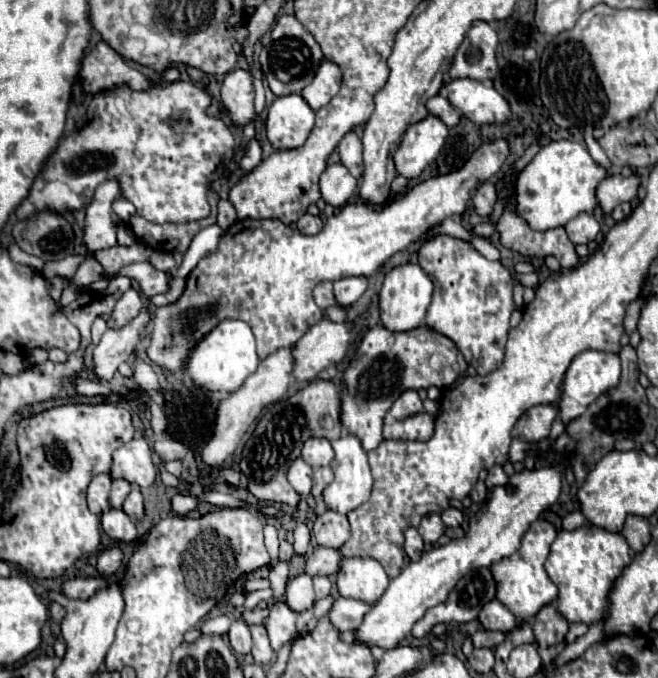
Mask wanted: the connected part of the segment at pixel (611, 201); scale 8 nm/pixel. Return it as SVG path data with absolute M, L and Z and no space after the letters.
M615 174L607 176L599 186L597 186L597 200L599 206L603 208L605 214L611 214L611 210L623 202L631 202L637 198L637 192L641 188L641 176L631 174L629 178Z

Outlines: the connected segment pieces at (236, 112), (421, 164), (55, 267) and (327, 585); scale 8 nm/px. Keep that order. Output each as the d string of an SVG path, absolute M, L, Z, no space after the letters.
M231 70L221 84L221 100L235 126L247 126L255 120L253 78L249 70Z
M427 116L421 122L411 124L393 156L397 174L405 178L417 178L425 166L437 158L445 138L447 126L435 116Z
M73 254L73 256L67 256L63 260L57 260L57 262L47 262L45 268L43 268L43 276L51 278L51 276L59 276L63 280L71 280L73 274L77 272L79 264L85 260L87 256L85 254Z
M315 576L313 578L313 586L315 586L315 596L317 598L325 598L325 596L331 594L333 582L327 576Z

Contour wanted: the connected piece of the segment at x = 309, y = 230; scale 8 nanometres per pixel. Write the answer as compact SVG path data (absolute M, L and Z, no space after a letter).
M305 214L297 220L297 228L301 234L319 234L321 228L323 228L323 222L319 216L311 216L311 214Z

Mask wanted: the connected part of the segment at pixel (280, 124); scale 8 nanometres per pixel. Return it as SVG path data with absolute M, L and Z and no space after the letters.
M301 94L279 96L267 114L267 138L277 150L291 150L305 144L315 126L315 110Z

